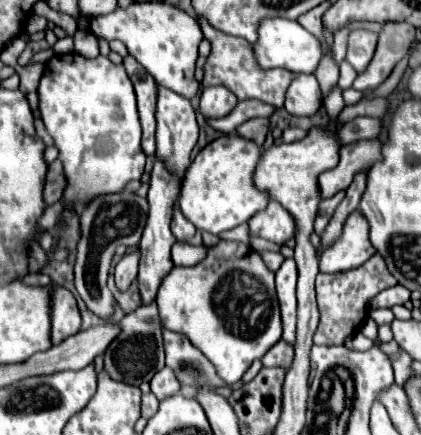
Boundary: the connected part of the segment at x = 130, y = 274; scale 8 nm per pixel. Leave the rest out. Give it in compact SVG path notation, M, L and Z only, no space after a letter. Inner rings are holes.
M136 248L130 254L126 254L116 264L116 286L120 290L126 290L130 286L130 282L138 276L138 262L140 262L140 248Z

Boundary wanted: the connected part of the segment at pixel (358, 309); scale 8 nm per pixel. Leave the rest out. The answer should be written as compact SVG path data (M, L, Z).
M374 254L368 262L358 268L344 270L338 274L318 274L316 276L316 296L320 308L320 324L314 334L314 344L344 344L344 340L358 332L360 324L368 316L368 300L378 292L396 286L396 278L388 272L384 258Z

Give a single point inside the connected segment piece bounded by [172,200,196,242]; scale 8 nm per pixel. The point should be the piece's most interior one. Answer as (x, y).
(182, 229)

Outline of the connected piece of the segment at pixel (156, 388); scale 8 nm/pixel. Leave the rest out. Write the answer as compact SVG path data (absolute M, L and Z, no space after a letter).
M162 368L162 370L156 372L156 376L152 378L150 388L152 388L152 392L154 392L154 396L156 396L158 400L164 400L164 398L168 398L168 396L178 394L180 382L176 380L176 376L174 376L174 372L172 372L170 368Z

